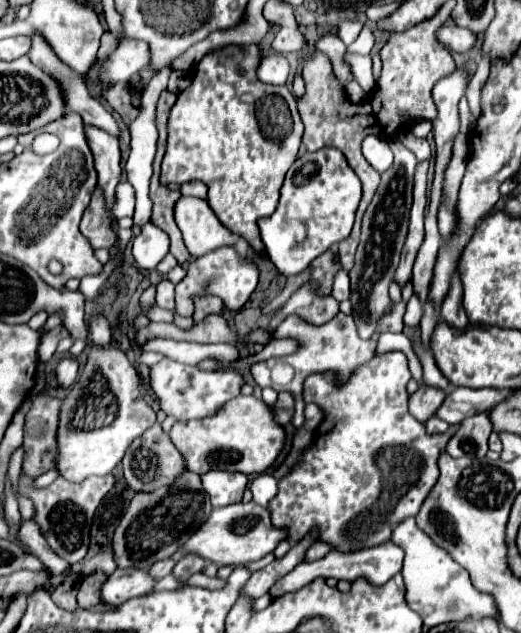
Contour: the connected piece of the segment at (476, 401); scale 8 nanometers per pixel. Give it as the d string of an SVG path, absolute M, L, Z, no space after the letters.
M455 387L453 393L449 393L443 401L443 405L437 409L437 417L441 421L447 421L449 425L457 425L467 417L473 417L485 409L495 407L505 399L503 391L497 389L465 389Z

